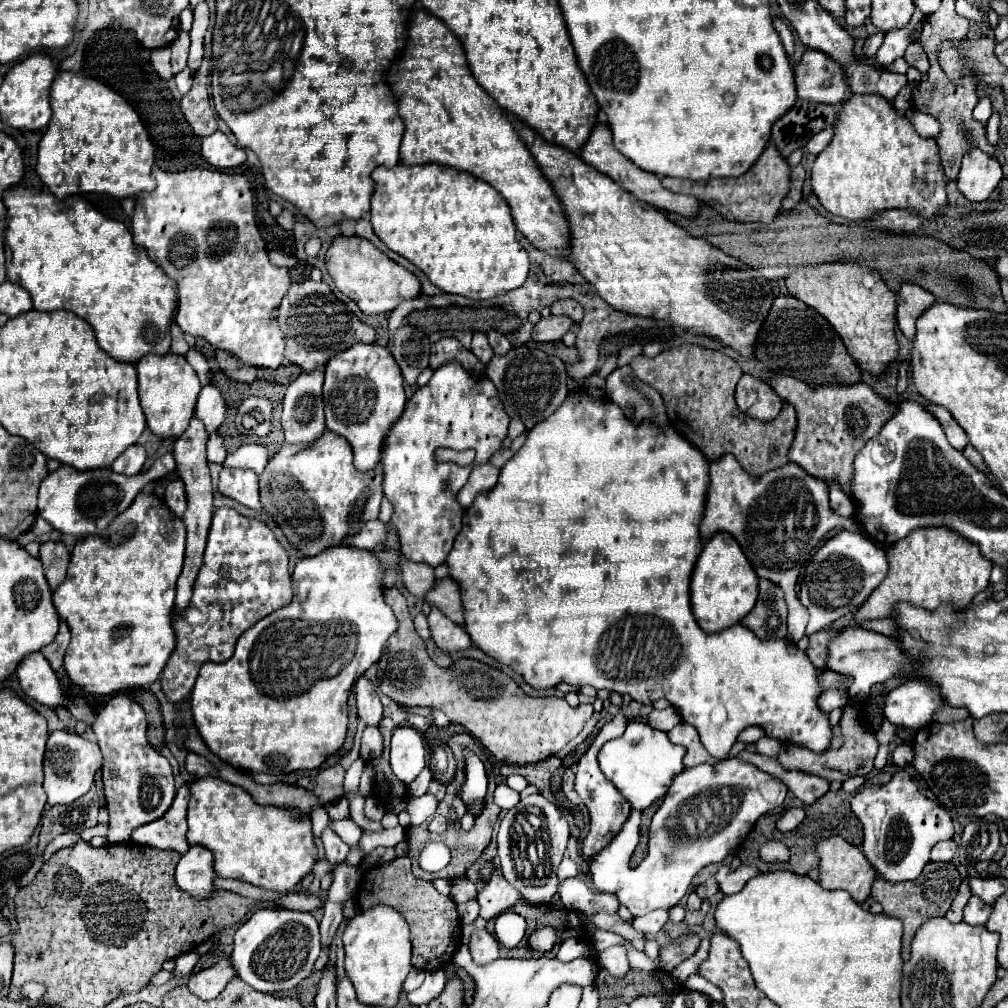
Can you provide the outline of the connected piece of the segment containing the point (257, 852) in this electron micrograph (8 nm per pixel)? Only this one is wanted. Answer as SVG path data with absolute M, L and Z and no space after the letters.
M198 778L192 784L192 798L188 804L188 842L202 844L214 854L214 872L220 878L234 878L254 884L272 892L290 892L298 882L314 870L318 848L314 844L310 816L298 814L296 808L278 808L256 804L254 798L238 788L222 782L218 778Z

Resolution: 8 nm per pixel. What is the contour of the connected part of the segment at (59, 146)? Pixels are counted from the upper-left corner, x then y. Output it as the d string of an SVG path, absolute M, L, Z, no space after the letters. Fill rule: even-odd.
M60 72L50 90L50 104L54 114L38 146L36 172L54 196L98 192L128 198L156 188L150 176L154 145L140 116L120 94L98 80Z

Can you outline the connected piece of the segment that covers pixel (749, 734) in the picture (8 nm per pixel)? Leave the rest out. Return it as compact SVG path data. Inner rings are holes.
M750 726L750 728L746 728L746 730L742 730L742 732L740 732L738 740L748 742L748 744L754 744L754 742L756 742L756 740L760 740L762 736L766 736L766 732L764 732L762 728L758 728L758 726Z

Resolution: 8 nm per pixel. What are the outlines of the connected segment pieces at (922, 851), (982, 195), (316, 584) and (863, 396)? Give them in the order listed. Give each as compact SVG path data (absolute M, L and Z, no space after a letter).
M900 770L884 786L868 786L852 798L852 812L864 828L862 850L876 872L888 882L916 880L930 862L930 850L936 842L950 840L954 826L950 814L922 796L906 770Z
M970 146L962 158L958 190L972 202L986 200L1002 180L1002 166L978 146Z
M334 546L328 548L326 552L320 552L314 558L302 558L292 574L292 588L294 588L294 598L288 606L268 614L262 618L258 624L248 628L236 642L236 650L230 660L226 662L206 662L200 668L200 674L196 678L196 684L192 688L190 704L192 712L196 710L196 730L202 736L204 744L210 748L212 754L216 754L222 762L234 766L236 770L246 770L246 772L264 772L264 774L288 774L294 770L312 770L318 768L330 754L334 754L346 738L346 726L348 726L348 694L358 680L374 662L378 662L386 640L396 632L398 620L392 612L392 608L386 604L386 590L382 586L382 576L386 572L386 566L370 552L362 548L352 548L352 546Z
M772 374L768 380L778 396L796 408L798 432L790 448L790 460L798 462L798 466L806 468L806 472L822 480L832 482L836 478L846 492L846 480L850 480L850 464L854 460L854 452L858 452L866 440L880 432L880 428L894 416L894 412L898 412L900 402L878 396L868 384L856 384L852 388L826 386L820 390L810 390L806 384L800 384L792 376Z

